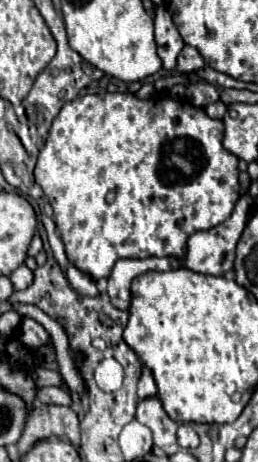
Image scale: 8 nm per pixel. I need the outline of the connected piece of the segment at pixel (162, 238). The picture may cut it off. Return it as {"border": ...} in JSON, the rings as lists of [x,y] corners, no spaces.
{"border":[[[104,93],[104,95],[84,95],[76,97],[74,101],[66,103],[58,117],[52,123],[50,135],[46,139],[46,145],[42,147],[38,155],[38,163],[34,169],[36,183],[42,187],[44,195],[48,197],[52,209],[54,209],[54,223],[56,229],[64,241],[66,257],[68,261],[80,269],[82,273],[88,273],[94,281],[108,279],[114,263],[124,257],[132,259],[146,259],[146,257],[176,257],[182,259],[186,255],[186,243],[188,237],[196,231],[206,231],[222,221],[226,221],[240,197],[240,183],[238,183],[238,157],[232,155],[222,147],[224,137],[224,123],[222,119],[212,119],[206,115],[204,109],[198,109],[186,101],[174,101],[172,97],[152,97],[152,99],[138,99],[132,93]]]}

